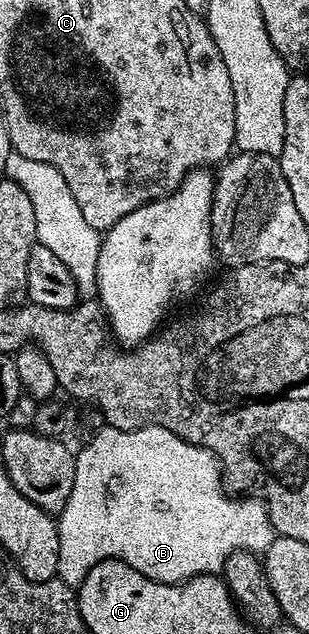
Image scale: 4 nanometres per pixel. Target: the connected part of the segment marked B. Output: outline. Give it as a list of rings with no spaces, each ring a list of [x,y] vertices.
[[[156,425],[144,429],[103,427],[83,450],[78,450],[73,491],[69,491],[69,503],[58,514],[57,524],[57,577],[72,587],[78,587],[89,570],[106,557],[129,563],[129,567],[157,583],[177,585],[203,573],[219,575],[231,553],[245,549],[256,555],[266,554],[277,536],[262,501],[228,494],[219,461],[208,449],[191,445]]]

